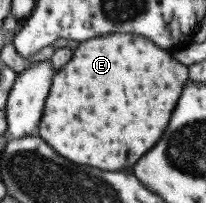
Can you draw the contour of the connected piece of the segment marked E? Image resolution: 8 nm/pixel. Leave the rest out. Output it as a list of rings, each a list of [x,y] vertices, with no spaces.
[[[112,32],[79,42],[72,58],[53,74],[36,135],[54,148],[56,154],[76,164],[112,172],[132,166],[164,132],[182,84],[187,81],[187,70],[186,65],[172,57],[171,51],[160,50],[138,34]]]

